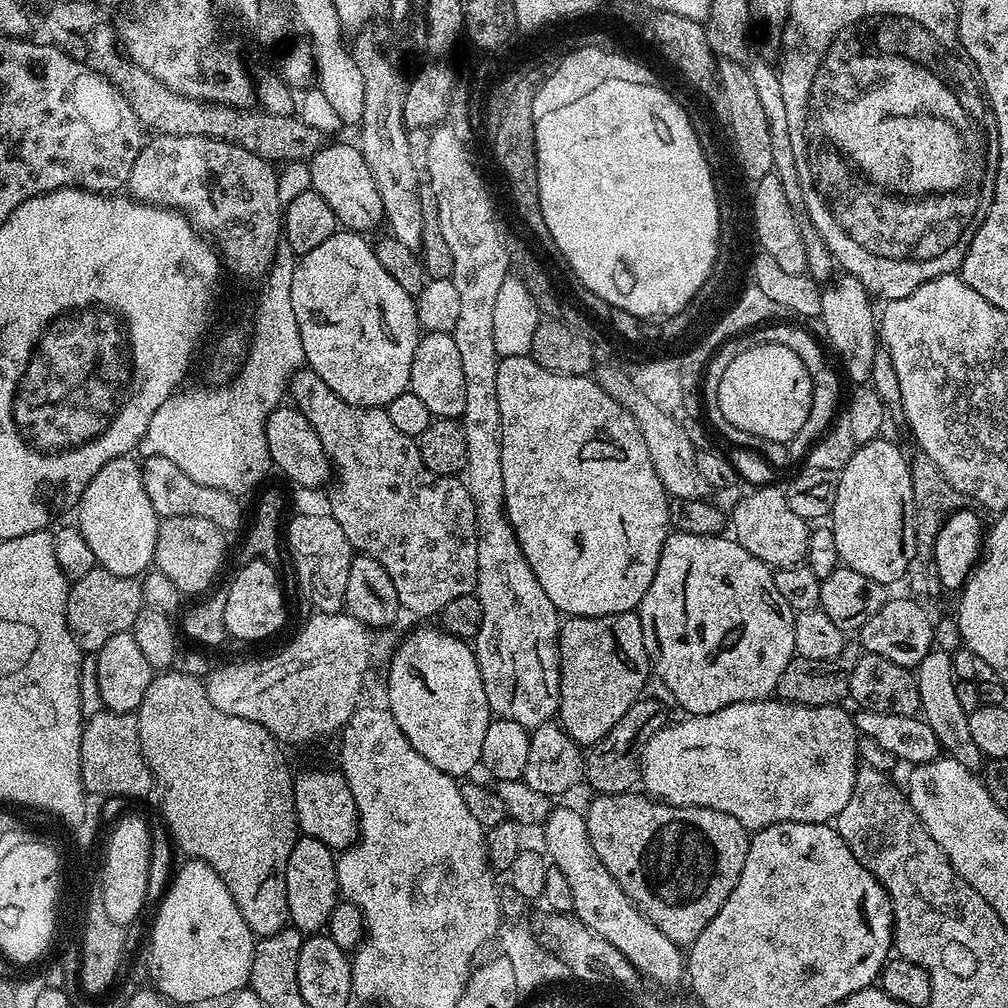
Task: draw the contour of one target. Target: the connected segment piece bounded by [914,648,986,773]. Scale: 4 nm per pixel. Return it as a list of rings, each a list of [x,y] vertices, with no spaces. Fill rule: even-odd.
[[[934,648],[915,669],[922,718],[938,738],[941,749],[956,762],[971,772],[979,773],[986,758],[971,737],[968,712],[958,699],[957,679],[954,676],[954,661],[951,653]]]

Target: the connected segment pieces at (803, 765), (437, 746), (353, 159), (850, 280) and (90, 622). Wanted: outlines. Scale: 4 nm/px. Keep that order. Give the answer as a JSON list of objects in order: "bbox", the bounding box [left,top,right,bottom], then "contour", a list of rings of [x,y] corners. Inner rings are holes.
[{"bbox":[642,698,858,830],"contour":[[[765,698],[763,700],[747,700],[726,706],[722,710],[714,710],[710,714],[701,716],[689,715],[688,720],[669,723],[644,747],[642,757],[642,788],[647,795],[663,800],[665,804],[682,806],[683,808],[709,808],[730,814],[730,818],[738,818],[742,826],[749,830],[765,828],[778,822],[814,822],[827,824],[835,821],[840,815],[842,806],[850,802],[850,794],[854,790],[854,778],[858,767],[858,733],[856,721],[844,709],[844,706],[827,704],[826,706],[806,706],[805,704],[789,704],[779,698]]]},{"bbox":[386,628,494,778],"contour":[[[416,628],[405,640],[401,639],[391,653],[388,664],[388,701],[386,707],[394,722],[402,726],[402,734],[433,766],[446,774],[463,778],[480,764],[482,738],[486,738],[486,726],[494,719],[486,702],[486,686],[482,686],[482,674],[476,661],[473,645],[467,640],[454,638],[443,628]]]},{"bbox":[310,143,385,234],"contour":[[[325,143],[324,147],[319,148],[315,156],[312,157],[310,169],[312,174],[311,191],[326,198],[330,210],[334,210],[337,221],[345,229],[368,234],[371,228],[385,223],[378,187],[375,186],[370,167],[363,160],[363,154],[355,143]]]},{"bbox":[819,274,878,385],"contour":[[[840,274],[822,288],[822,310],[819,323],[824,323],[827,343],[832,343],[831,351],[840,355],[839,367],[843,375],[853,380],[853,385],[867,385],[872,378],[874,358],[878,351],[878,316],[872,313],[873,297],[862,286],[858,278],[849,274]]]},{"bbox":[64,566,143,654],"contour":[[[99,566],[90,570],[90,574],[71,581],[64,607],[70,634],[84,654],[99,652],[110,638],[114,638],[114,634],[131,632],[134,618],[138,618],[143,608],[142,586],[137,577],[110,574],[110,570]]]}]

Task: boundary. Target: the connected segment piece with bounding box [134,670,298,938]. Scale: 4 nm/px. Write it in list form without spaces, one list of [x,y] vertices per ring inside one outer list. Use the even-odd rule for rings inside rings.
[[[164,670],[153,675],[150,686],[146,686],[146,694],[142,698],[140,707],[134,713],[138,722],[138,738],[140,739],[140,753],[148,759],[150,770],[155,775],[154,788],[160,791],[160,812],[164,815],[164,820],[168,823],[168,832],[172,835],[172,840],[185,853],[188,858],[205,860],[210,867],[226,882],[226,890],[230,890],[230,898],[234,898],[234,906],[246,918],[246,926],[250,926],[253,937],[259,938],[278,934],[278,930],[289,927],[288,918],[288,895],[286,894],[286,866],[290,862],[290,850],[294,850],[298,839],[298,825],[296,822],[296,799],[294,798],[293,769],[288,769],[288,760],[284,757],[285,749],[281,741],[266,730],[258,722],[250,722],[246,718],[238,718],[234,714],[222,714],[214,702],[210,702],[208,689],[205,681],[199,676],[182,674],[175,670]]]

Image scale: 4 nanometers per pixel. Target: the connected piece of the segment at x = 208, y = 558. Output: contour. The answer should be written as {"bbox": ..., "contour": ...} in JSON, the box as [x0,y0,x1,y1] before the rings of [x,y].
{"bbox":[154,516,225,597],"contour":[[[165,516],[158,526],[158,542],[154,546],[155,571],[166,574],[185,597],[199,597],[211,589],[208,587],[224,564],[224,540],[225,533],[214,522],[206,522],[206,518]]]}

